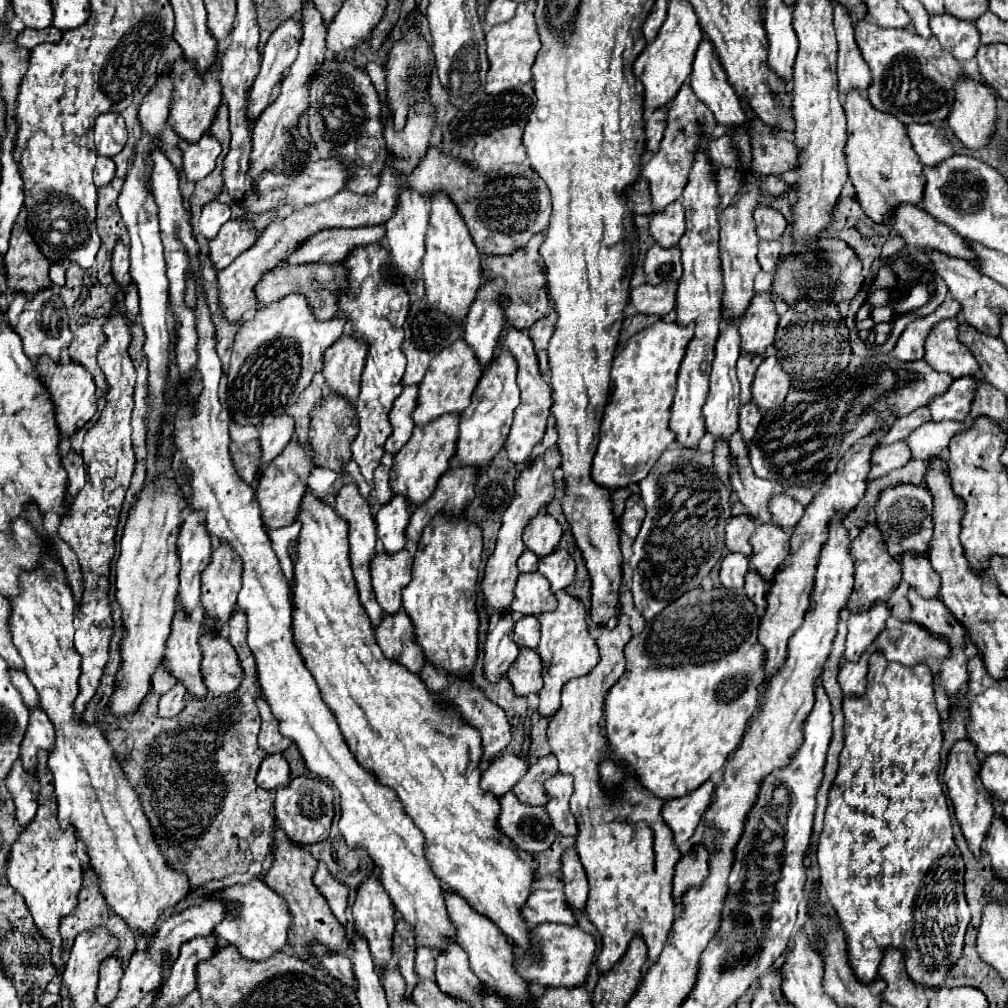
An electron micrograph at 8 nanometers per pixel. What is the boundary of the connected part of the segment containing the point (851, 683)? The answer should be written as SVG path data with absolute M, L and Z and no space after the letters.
M867 650L857 662L849 662L849 660L841 662L837 678L839 678L839 686L841 686L843 696L863 696L869 658L871 658L871 650Z

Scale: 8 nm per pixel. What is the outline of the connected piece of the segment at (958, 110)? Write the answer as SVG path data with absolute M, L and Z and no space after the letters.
M971 76L959 78L955 82L955 102L953 102L953 108L951 108L951 114L949 114L947 122L949 122L949 128L955 132L955 136L967 148L979 150L979 148L987 146L987 142L991 138L991 132L995 128L995 114L997 114L995 92L987 84L971 78Z

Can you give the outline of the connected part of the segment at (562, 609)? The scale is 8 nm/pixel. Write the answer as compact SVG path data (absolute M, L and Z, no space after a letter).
M565 590L555 592L557 596L557 610L545 612L539 616L541 622L541 642L539 642L539 656L543 660L543 688L539 692L539 712L543 716L551 716L557 712L561 700L561 688L567 680L577 678L587 674L597 662L599 662L599 652L597 644L591 638L589 626L587 626L587 608L583 600L571 596Z

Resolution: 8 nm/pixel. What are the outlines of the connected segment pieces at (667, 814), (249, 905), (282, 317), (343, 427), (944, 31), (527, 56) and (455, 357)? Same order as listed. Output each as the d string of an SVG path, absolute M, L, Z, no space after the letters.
M707 780L703 786L699 786L699 790L693 790L687 796L665 800L661 816L673 832L675 846L685 844L693 836L697 824L701 822L701 814L709 806L713 790L715 790L713 782Z
M259 878L251 880L249 884L233 884L225 886L217 892L211 892L211 896L221 898L221 900L237 900L241 904L239 914L229 914L223 918L221 924L215 926L215 934L223 938L227 944L235 946L239 954L247 960L265 960L275 954L279 954L289 940L289 928L293 924L293 918L287 910L287 904L279 894L275 894L265 882Z
M289 294L283 300L257 310L253 320L247 320L239 326L235 342L233 342L233 356L231 366L227 372L227 386L225 386L225 408L229 418L239 426L253 424L257 426L267 414L283 414L287 406L291 406L301 390L305 390L315 376L323 368L323 352L341 336L345 320L333 318L327 322L317 322L311 316L311 308L301 294Z
M327 396L323 398L315 410L311 412L311 426L309 426L309 446L313 450L313 464L319 468L329 468L337 474L343 472L347 462L351 460L351 442L357 436L357 412L355 408L343 400L341 396Z
M943 12L931 16L929 24L943 50L953 54L955 60L971 60L981 46L973 22L959 22L959 18L951 18L951 14Z
M519 4L515 16L509 22L493 26L485 34L487 42L487 58L489 58L489 72L485 80L485 92L487 94L499 94L503 90L509 90L511 86L519 86L531 80L531 64L535 62L535 54L541 48L535 18L525 8L525 4Z
M457 340L443 348L429 364L425 378L419 382L417 406L411 414L415 426L425 426L443 414L461 414L469 406L469 398L481 378L481 366L465 340Z

